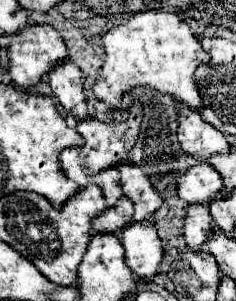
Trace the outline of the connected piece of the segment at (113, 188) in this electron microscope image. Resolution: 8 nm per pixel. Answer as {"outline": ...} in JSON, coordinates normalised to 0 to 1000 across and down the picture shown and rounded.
{"outline":[[[445,558],[411,578],[394,578],[394,605],[411,605],[411,618],[428,625],[445,664],[453,664],[453,684],[479,684],[479,671],[496,671],[496,658],[521,645],[513,618],[504,618],[504,578],[496,578],[496,558]]]}

